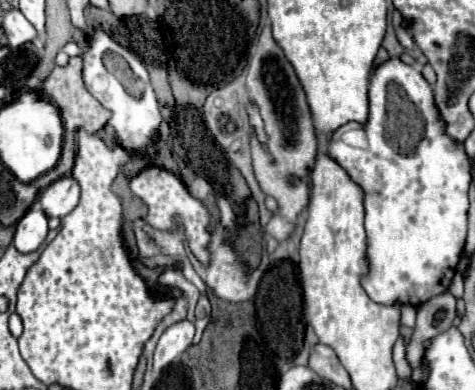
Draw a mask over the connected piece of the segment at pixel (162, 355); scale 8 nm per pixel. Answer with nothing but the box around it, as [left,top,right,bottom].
[153,319,195,371]

